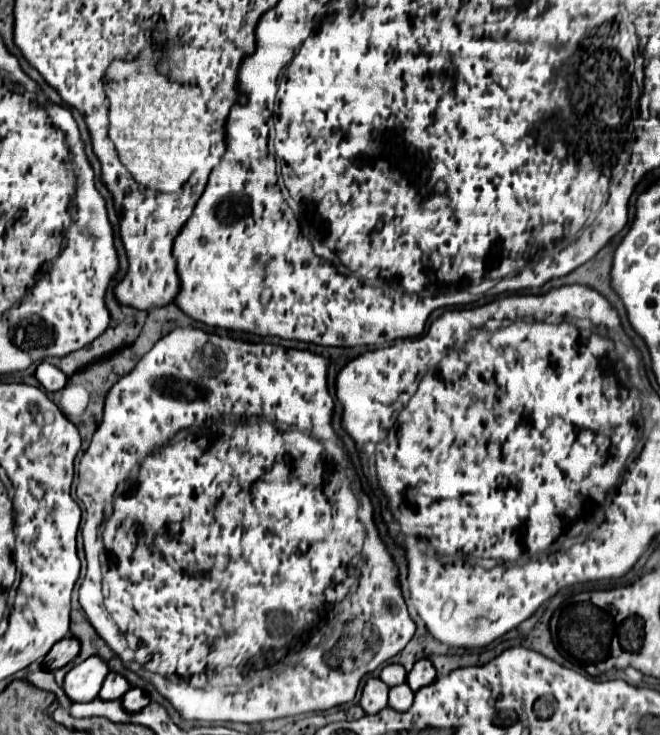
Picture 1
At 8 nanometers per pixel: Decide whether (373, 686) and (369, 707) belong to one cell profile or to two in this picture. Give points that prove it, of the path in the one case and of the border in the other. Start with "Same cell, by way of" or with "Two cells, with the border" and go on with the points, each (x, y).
Same cell, by way of (376, 705)

